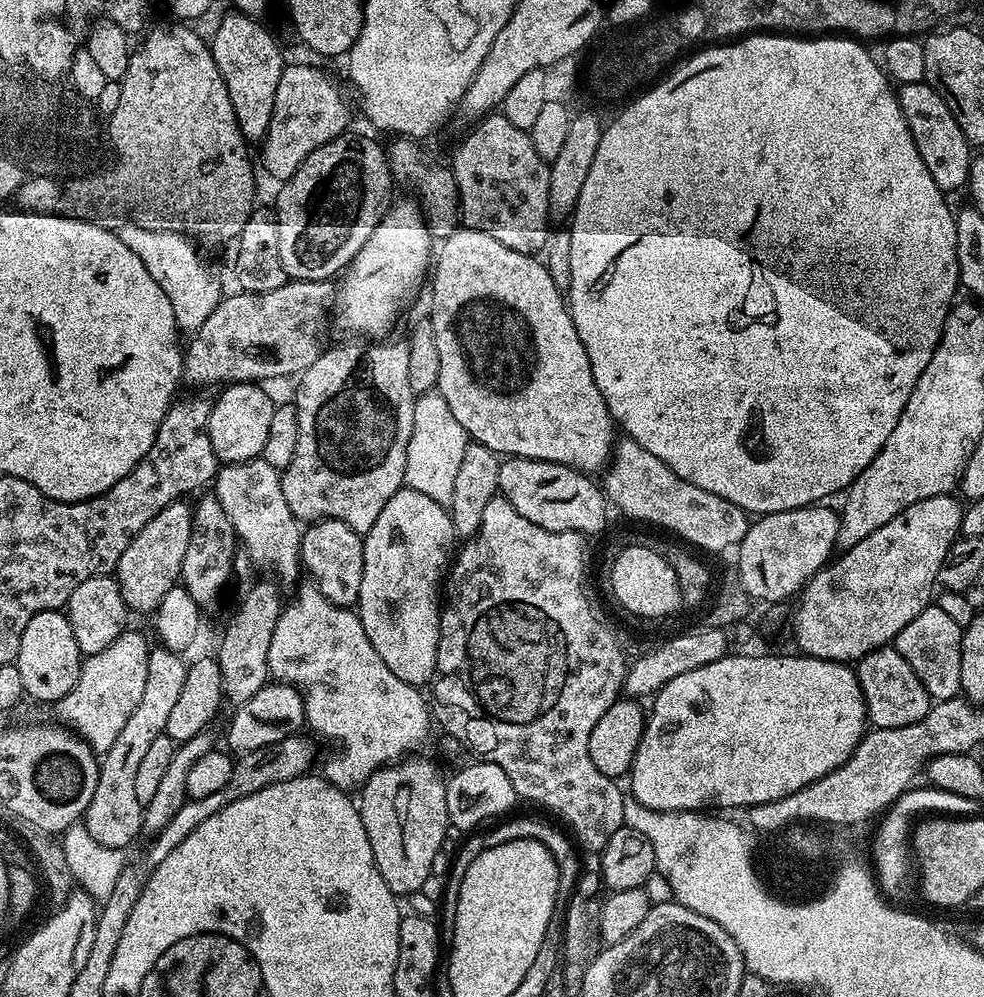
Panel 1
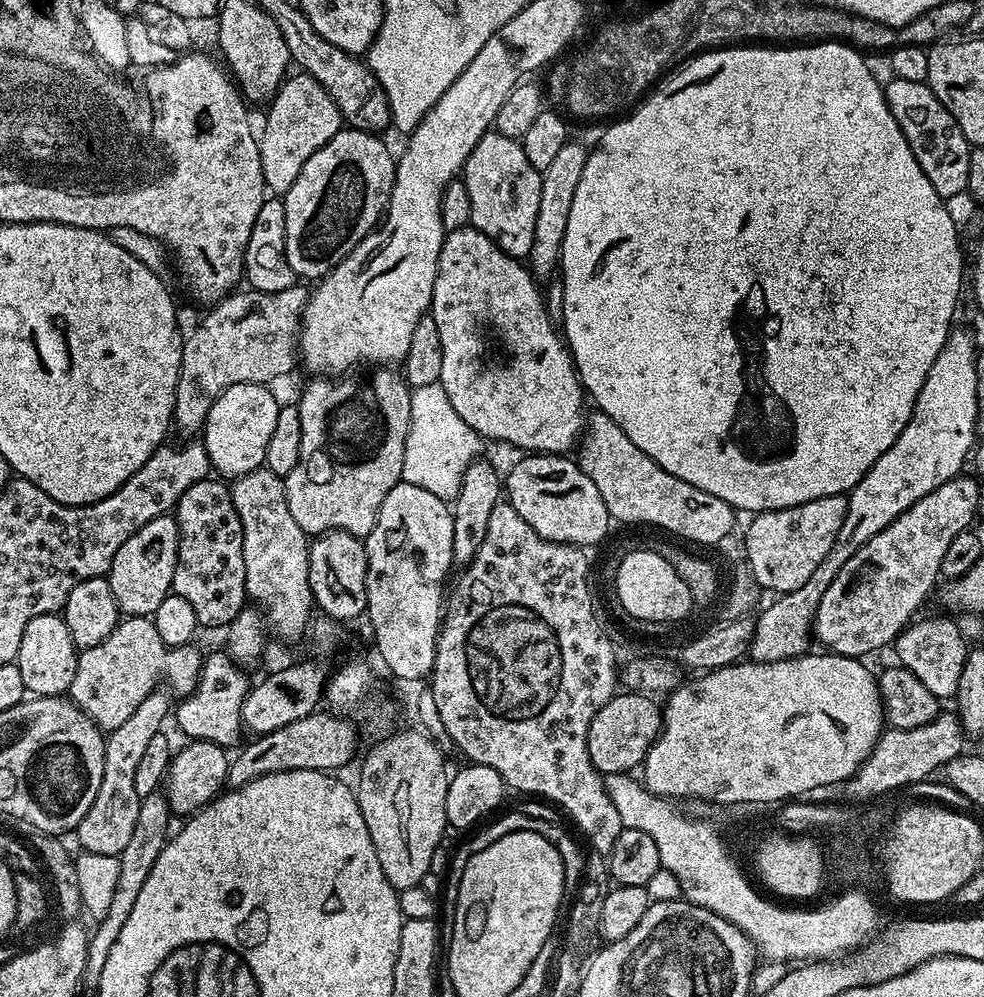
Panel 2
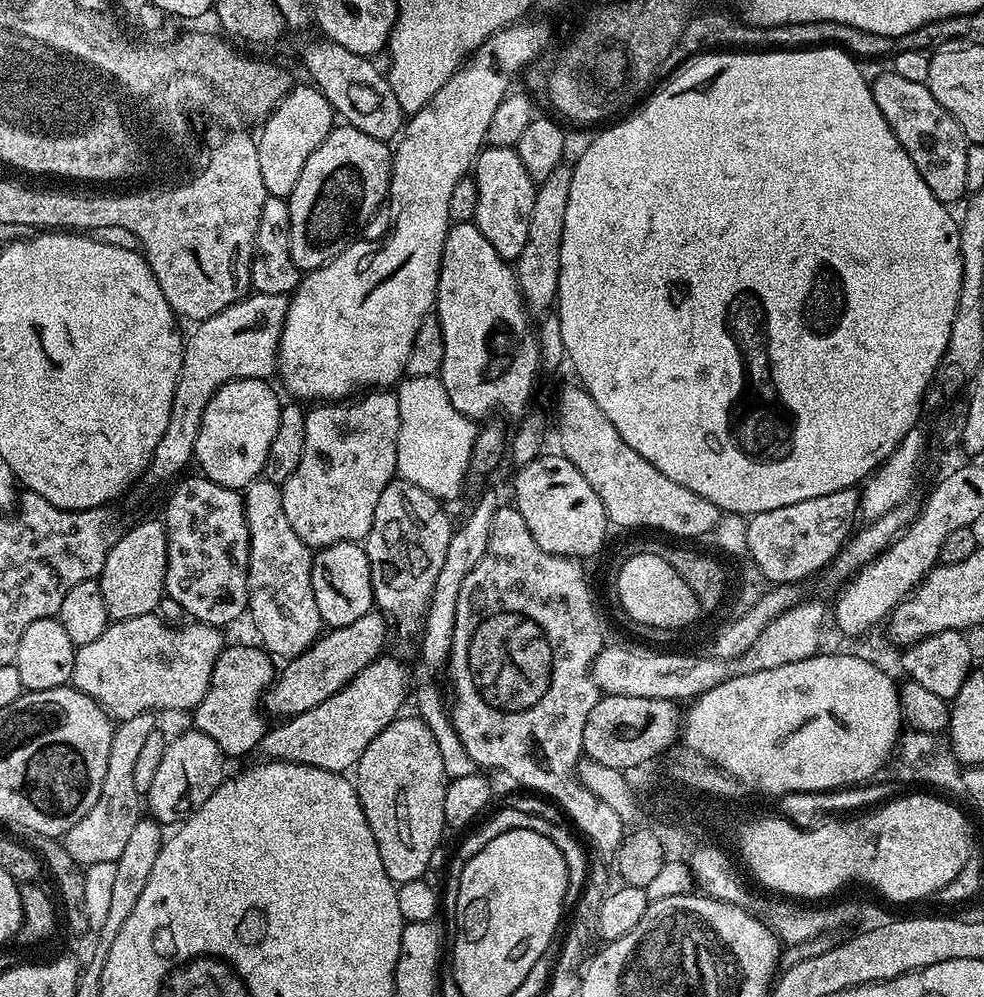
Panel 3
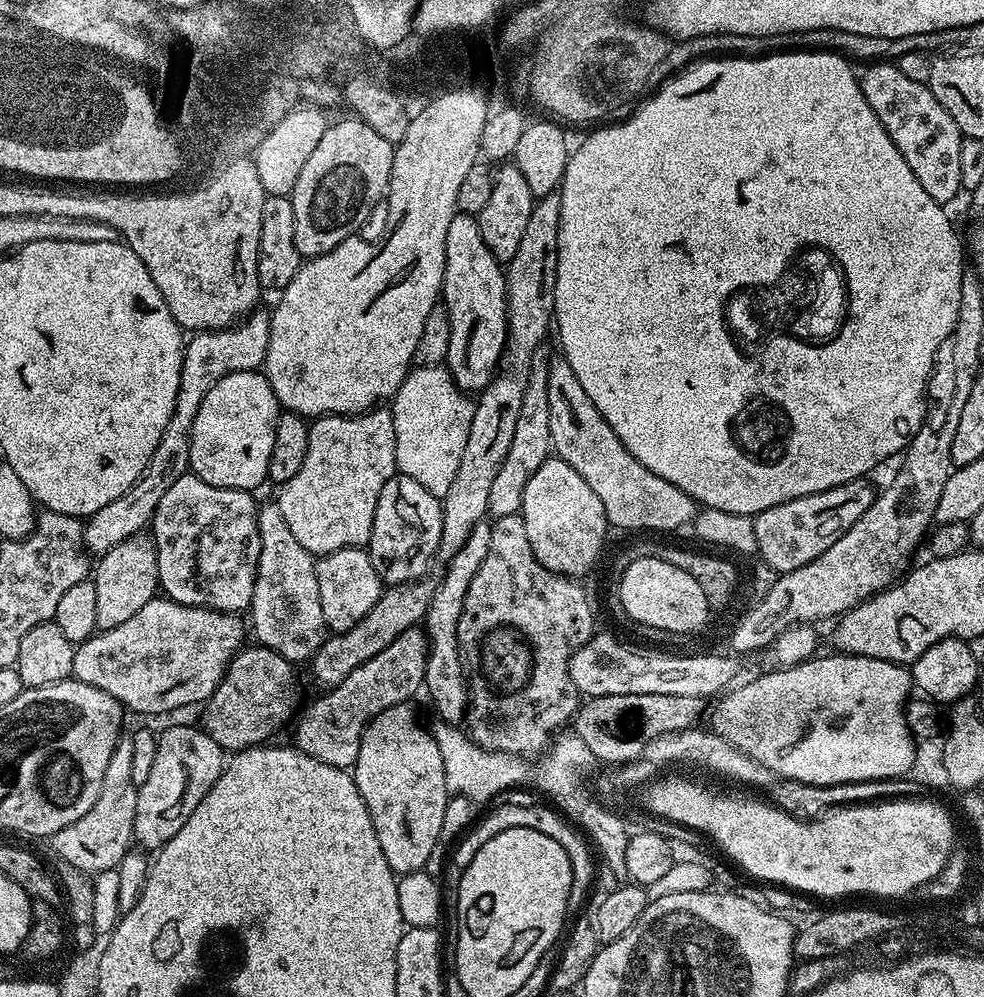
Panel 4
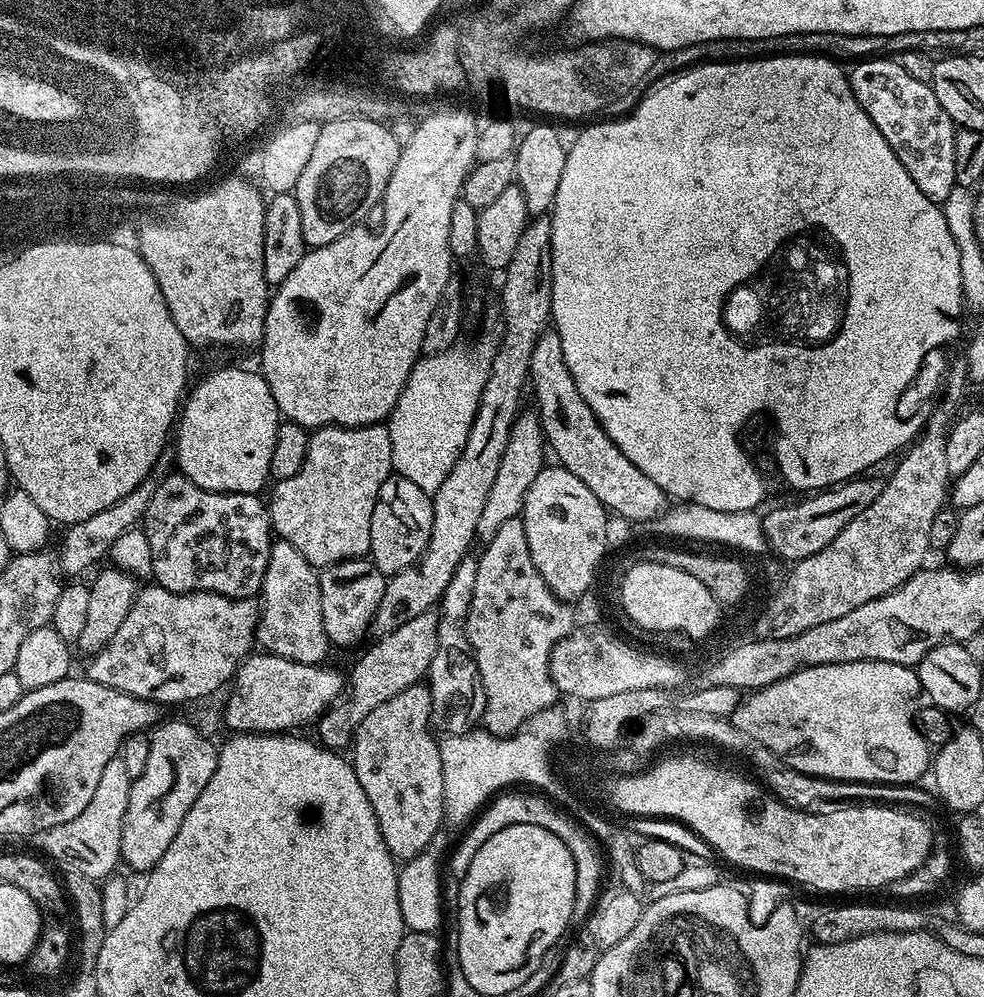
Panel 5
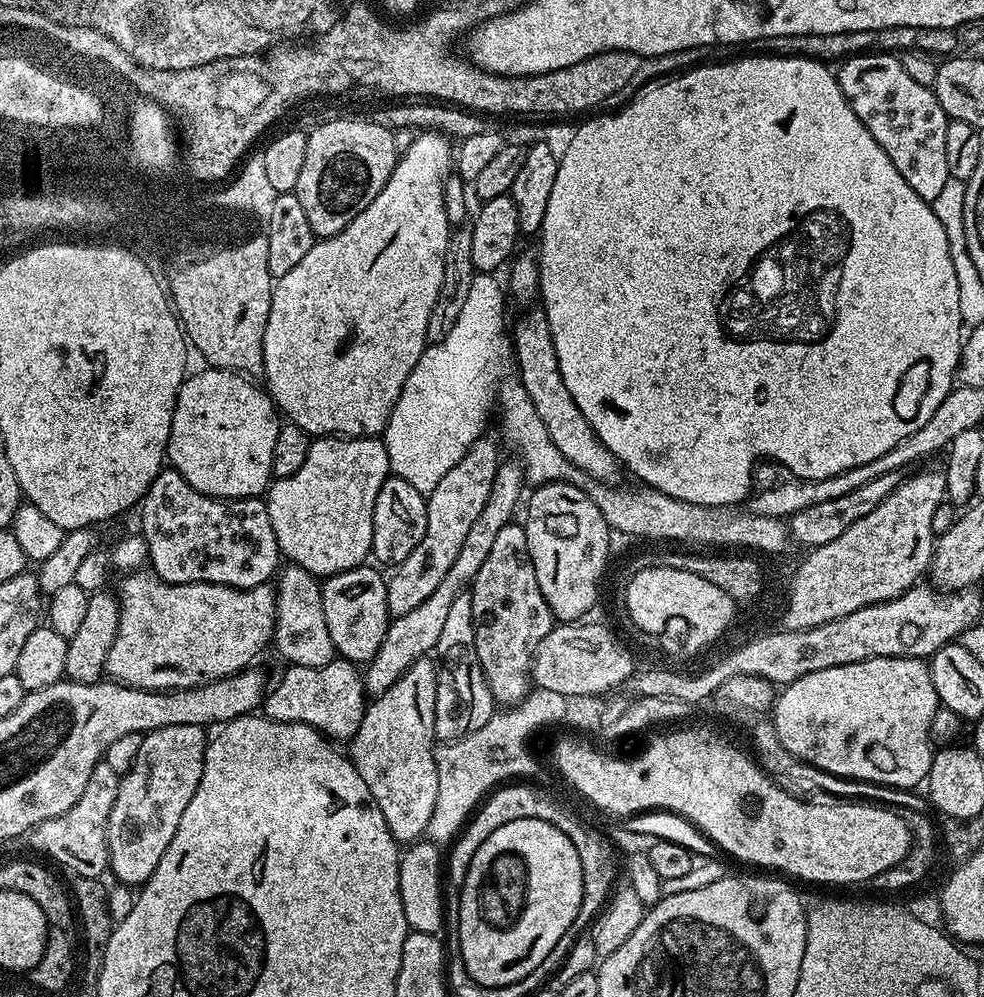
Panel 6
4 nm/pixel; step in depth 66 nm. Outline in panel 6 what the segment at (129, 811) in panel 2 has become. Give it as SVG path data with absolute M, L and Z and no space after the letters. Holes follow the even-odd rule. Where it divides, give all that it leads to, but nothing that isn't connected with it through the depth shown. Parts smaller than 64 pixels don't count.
M100 761L96 764L95 770L91 772L90 776L90 782L86 784L86 789L83 790L82 797L80 797L79 801L74 804L66 812L64 815L60 815L58 818L52 818L47 819L46 822L40 823L36 825L36 827L33 829L33 832L31 833L30 838L34 840L37 848L44 854L50 856L52 859L56 860L58 863L62 864L64 867L70 869L71 873L74 873L77 876L84 876L84 877L90 877L92 879L97 879L98 877L102 876L102 872L106 872L108 868L108 858L109 858L109 852L108 852L108 822L109 822L109 816L110 816L110 810L113 809L114 806L114 799L117 797L118 794L118 786L120 785L120 774L112 767L110 767L109 763L106 763L104 761Z

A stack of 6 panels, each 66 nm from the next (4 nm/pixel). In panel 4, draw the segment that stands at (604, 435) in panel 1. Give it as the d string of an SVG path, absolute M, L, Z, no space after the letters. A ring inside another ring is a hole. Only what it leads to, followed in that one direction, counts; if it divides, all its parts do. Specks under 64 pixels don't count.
M457 211L450 226L446 226L446 266L442 303L450 318L450 350L446 367L451 372L454 383L465 394L483 392L500 367L500 356L504 352L504 343L508 340L508 295L504 274L505 269L501 261L496 260L494 254L490 254L486 242L482 242L479 219Z

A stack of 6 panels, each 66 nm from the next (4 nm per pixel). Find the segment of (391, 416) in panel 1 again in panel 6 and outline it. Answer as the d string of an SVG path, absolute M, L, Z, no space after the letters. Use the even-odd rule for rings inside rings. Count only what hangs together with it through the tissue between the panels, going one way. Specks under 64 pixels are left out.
M375 436L313 439L301 468L281 480L273 479L266 493L281 557L317 578L361 567L372 551L374 502L389 475L383 439Z

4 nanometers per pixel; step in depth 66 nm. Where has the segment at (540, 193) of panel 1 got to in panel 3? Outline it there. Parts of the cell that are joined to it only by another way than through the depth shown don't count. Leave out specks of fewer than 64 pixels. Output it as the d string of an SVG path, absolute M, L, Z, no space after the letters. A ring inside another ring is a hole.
M485 147L474 161L474 179L478 190L478 206L474 223L476 229L498 250L504 260L515 262L526 246L530 230L530 213L534 210L537 181L526 174L522 158L518 158L515 148Z

